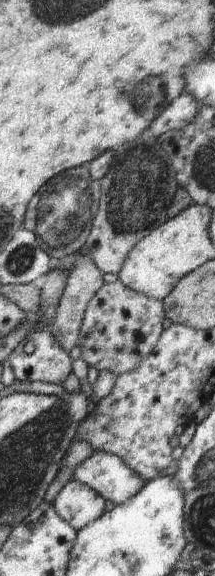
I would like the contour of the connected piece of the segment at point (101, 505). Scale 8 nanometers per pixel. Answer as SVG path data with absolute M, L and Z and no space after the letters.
M70 480L55 495L53 508L76 532L99 519L105 512L105 499L79 481Z

